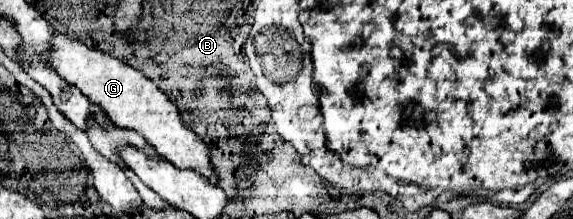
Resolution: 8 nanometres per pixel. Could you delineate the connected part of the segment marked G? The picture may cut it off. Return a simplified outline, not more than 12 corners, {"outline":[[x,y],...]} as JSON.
{"outline":[[60,33],[50,61],[114,125],[210,183],[208,147],[140,71]]}

